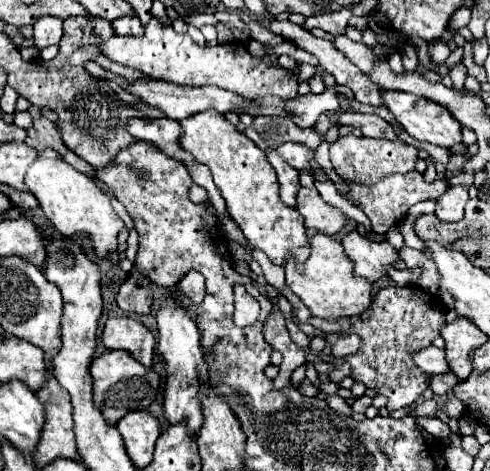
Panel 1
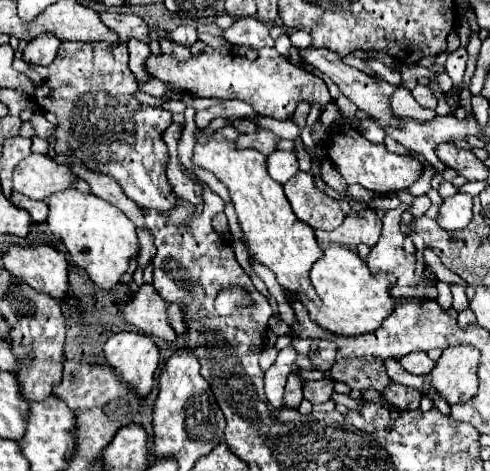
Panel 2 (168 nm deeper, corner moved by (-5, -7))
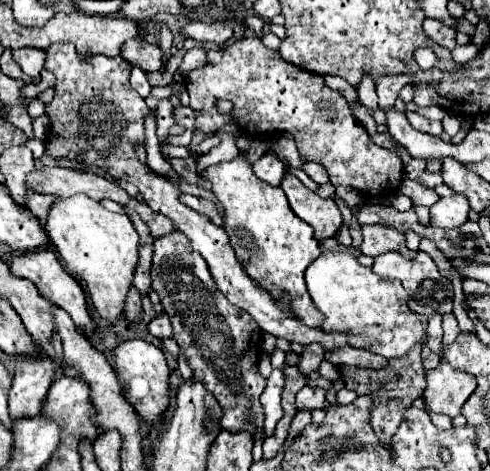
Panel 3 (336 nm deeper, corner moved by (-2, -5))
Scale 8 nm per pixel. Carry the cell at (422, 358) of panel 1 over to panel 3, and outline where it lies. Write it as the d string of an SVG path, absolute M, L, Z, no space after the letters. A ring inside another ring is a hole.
M325 252L315 262L309 264L305 270L305 282L309 288L309 294L313 298L313 304L321 310L323 332L343 332L357 340L359 348L371 350L375 354L385 356L387 360L393 358L405 358L413 346L417 346L425 336L425 326L421 320L407 308L407 292L403 290L399 280L389 280L377 276L371 268L365 268L357 262L355 254L351 252Z

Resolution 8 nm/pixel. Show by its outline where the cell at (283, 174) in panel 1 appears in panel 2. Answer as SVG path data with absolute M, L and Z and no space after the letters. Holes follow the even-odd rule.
M298 172L290 178L284 184L284 192L298 220L314 230L334 230L342 224L344 212L340 210L340 204L322 194L308 172Z

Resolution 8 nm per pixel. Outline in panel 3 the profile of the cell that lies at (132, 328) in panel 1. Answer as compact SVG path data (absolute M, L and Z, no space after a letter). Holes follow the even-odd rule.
M125 340L115 348L115 372L123 386L125 400L137 414L151 424L161 424L161 414L169 404L169 368L163 352L143 340Z

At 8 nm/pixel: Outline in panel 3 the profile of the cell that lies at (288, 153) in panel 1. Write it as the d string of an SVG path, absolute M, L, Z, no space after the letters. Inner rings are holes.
M267 152L261 156L261 160L257 160L253 164L253 170L263 182L267 182L271 186L279 186L287 172L287 164L275 152Z

